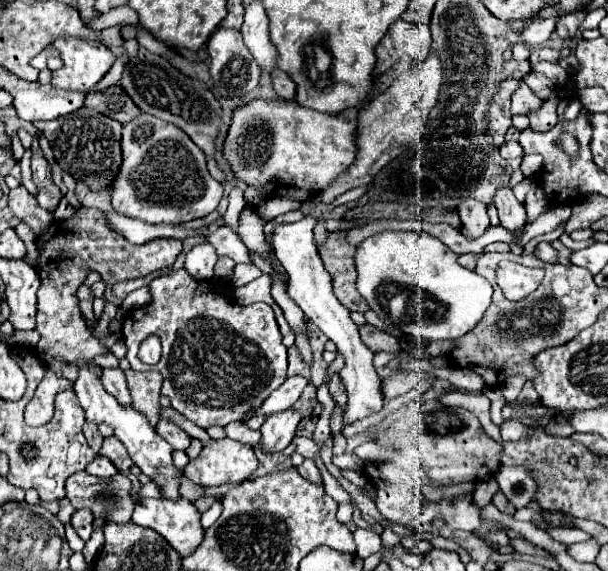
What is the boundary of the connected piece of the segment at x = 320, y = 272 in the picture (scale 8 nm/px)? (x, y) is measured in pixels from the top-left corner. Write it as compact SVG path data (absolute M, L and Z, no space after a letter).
M307 216L299 222L291 222L291 224L277 224L271 234L271 244L273 244L277 260L289 274L289 286L287 286L289 296L297 302L297 306L305 312L305 316L311 322L315 322L329 340L333 340L337 344L337 352L341 352L345 356L345 368L341 370L339 376L343 378L343 382L347 386L349 400L347 400L347 410L343 414L343 424L347 424L347 422L361 420L365 416L379 412L387 400L383 396L381 378L377 376L377 372L371 364L373 352L361 342L357 326L349 318L349 310L343 304L339 304L339 300L335 298L335 294L331 290L331 276L323 268L323 262L319 260L317 246L313 242L313 226L315 226L313 216Z

